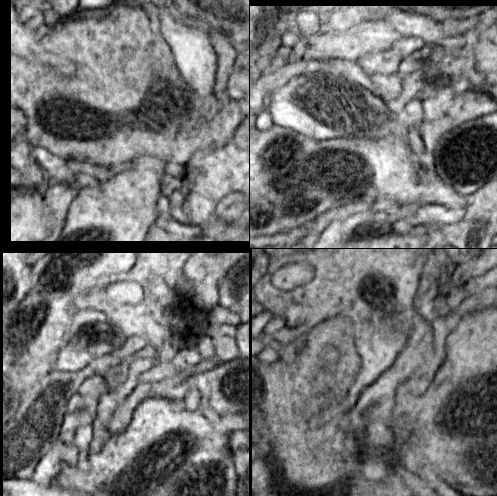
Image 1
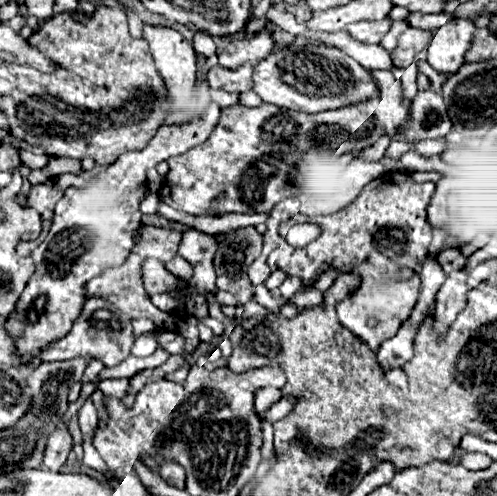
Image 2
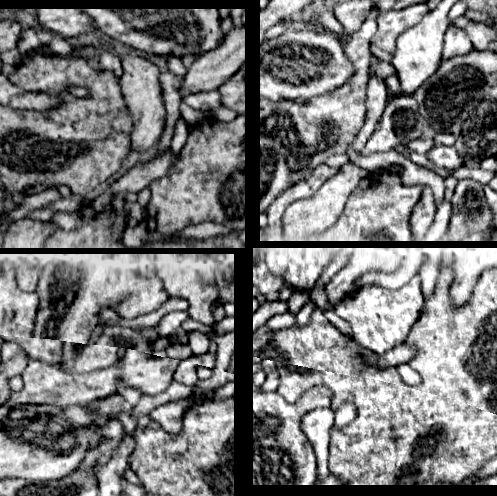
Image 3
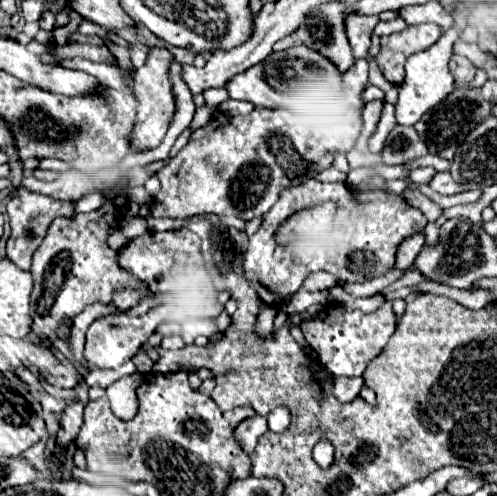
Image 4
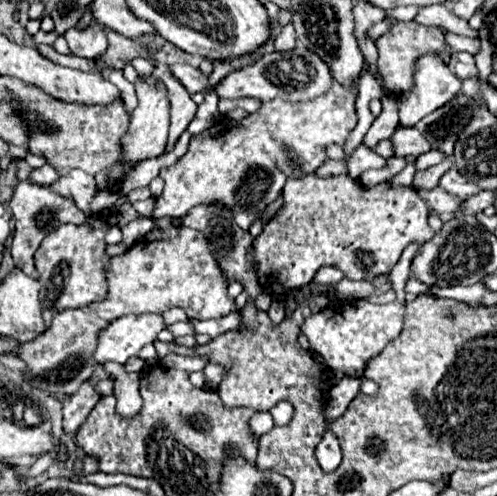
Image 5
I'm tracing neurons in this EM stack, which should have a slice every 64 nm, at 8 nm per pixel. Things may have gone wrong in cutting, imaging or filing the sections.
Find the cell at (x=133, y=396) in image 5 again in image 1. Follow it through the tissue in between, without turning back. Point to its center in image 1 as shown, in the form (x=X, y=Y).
(x=107, y=407)

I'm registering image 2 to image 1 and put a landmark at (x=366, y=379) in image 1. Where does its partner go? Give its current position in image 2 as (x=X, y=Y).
(x=385, y=332)

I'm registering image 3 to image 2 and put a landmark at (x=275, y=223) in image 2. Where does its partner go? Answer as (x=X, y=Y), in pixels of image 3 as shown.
(x=278, y=219)

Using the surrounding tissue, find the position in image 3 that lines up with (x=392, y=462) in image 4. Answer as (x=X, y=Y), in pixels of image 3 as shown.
(x=464, y=440)

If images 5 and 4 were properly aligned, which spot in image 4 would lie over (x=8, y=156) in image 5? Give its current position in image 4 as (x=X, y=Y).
(x=5, y=156)

